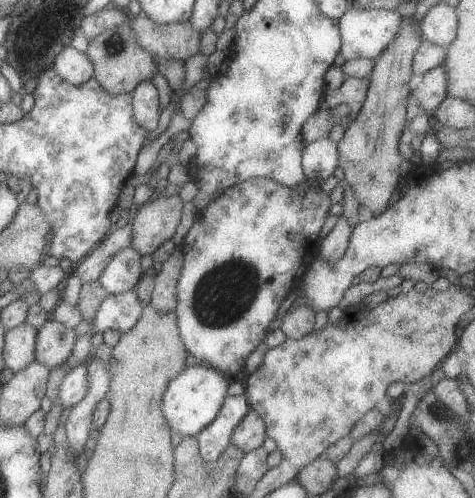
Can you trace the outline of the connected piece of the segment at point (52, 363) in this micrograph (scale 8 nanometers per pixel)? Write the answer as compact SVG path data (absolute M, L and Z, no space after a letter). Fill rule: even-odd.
M51 317L38 336L38 361L51 369L63 366L73 355L79 332Z

